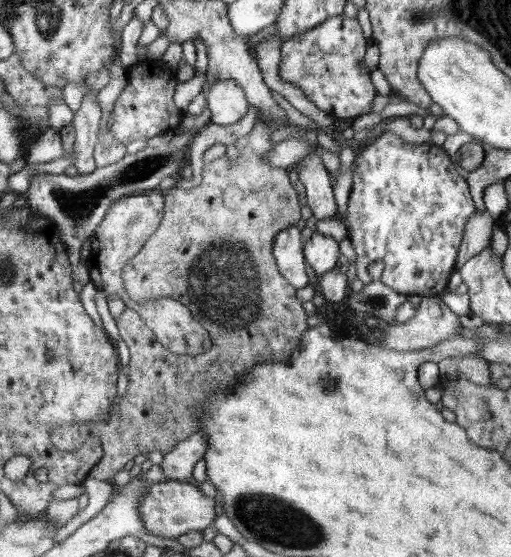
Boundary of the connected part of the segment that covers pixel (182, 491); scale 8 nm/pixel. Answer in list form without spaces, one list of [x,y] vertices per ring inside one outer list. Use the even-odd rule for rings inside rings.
[[[164,481],[164,483],[152,483],[148,491],[144,493],[144,499],[140,499],[138,513],[142,519],[142,527],[148,535],[160,537],[160,539],[178,539],[184,533],[190,531],[204,531],[212,521],[218,517],[218,501],[202,495],[202,491],[190,483],[178,483],[178,481]]]

